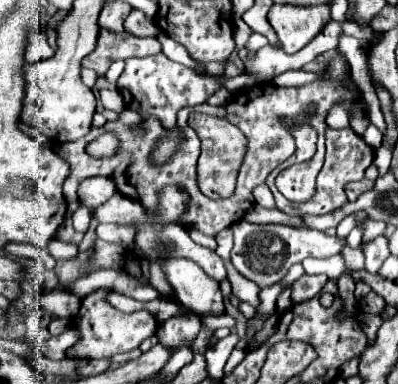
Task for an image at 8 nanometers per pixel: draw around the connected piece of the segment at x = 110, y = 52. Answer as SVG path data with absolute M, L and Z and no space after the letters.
M100 30L96 50L82 60L82 66L96 70L98 76L104 76L114 60L150 56L156 52L160 52L160 42L156 38L140 38L128 32L114 34Z

